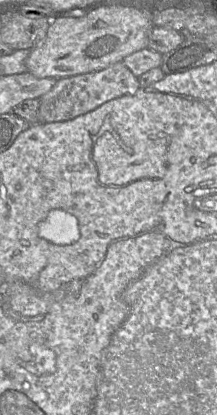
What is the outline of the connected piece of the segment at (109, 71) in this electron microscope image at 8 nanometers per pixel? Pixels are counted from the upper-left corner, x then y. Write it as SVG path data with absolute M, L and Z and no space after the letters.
M122 61L99 71L61 78L49 92L39 98L40 109L37 124L73 120L107 102L134 95L140 88L138 77Z

